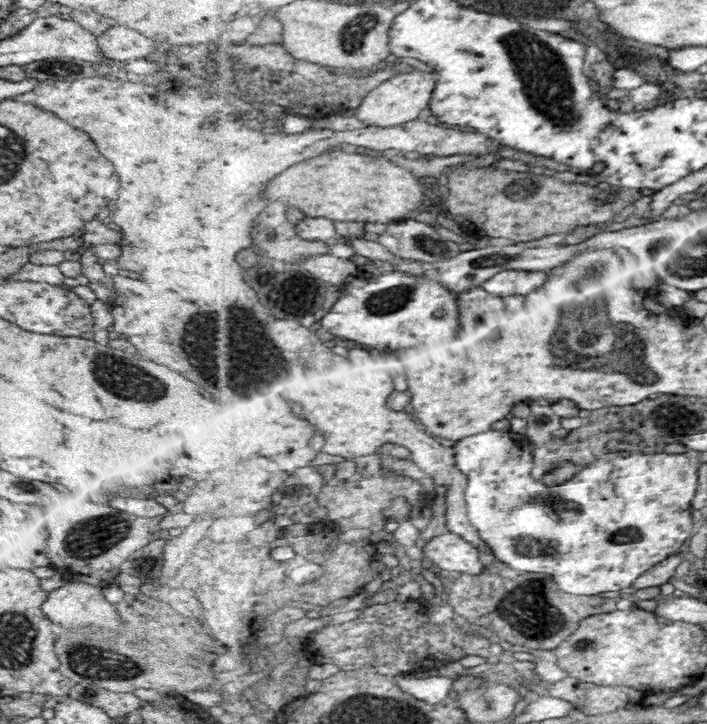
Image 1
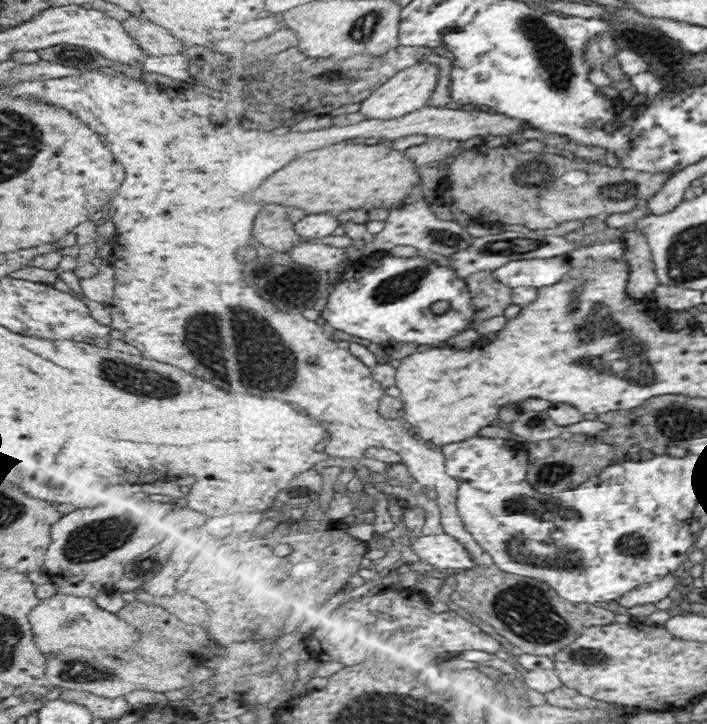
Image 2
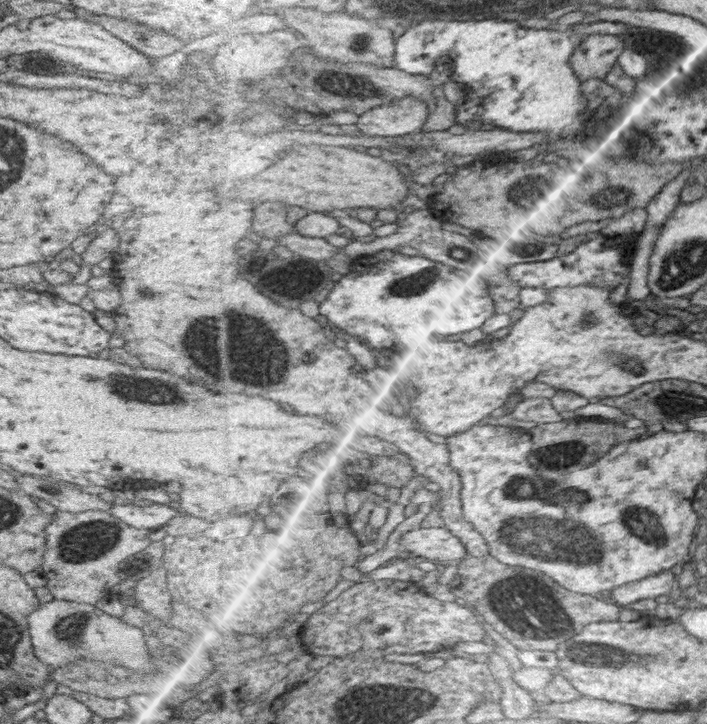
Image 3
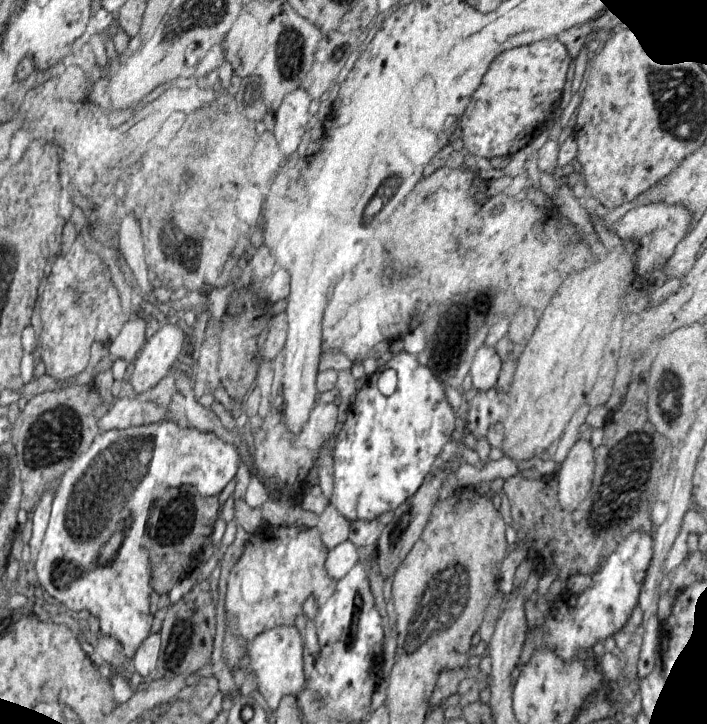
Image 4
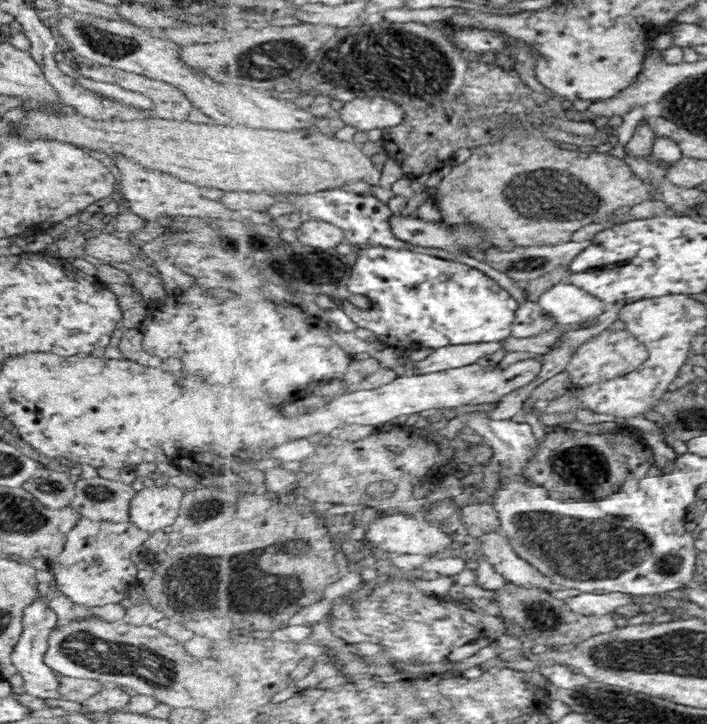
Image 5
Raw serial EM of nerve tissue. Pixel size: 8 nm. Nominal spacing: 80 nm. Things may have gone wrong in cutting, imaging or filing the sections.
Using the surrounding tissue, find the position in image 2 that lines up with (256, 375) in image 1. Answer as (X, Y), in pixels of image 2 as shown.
(266, 371)

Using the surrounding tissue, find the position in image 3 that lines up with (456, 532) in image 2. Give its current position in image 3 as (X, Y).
(452, 524)

